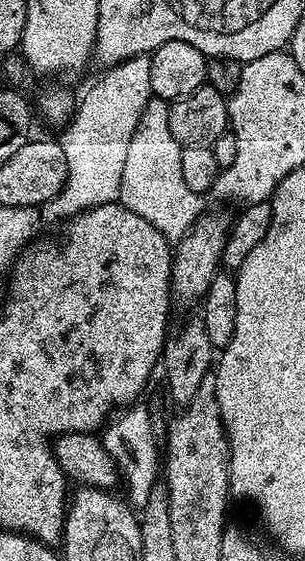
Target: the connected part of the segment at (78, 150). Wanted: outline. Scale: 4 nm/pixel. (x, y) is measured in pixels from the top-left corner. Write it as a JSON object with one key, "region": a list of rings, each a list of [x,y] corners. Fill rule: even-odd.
{"region":[[[143,55],[122,61],[119,65],[109,66],[103,73],[106,74],[83,97],[80,97],[73,117],[61,130],[61,133],[63,132],[60,134],[62,150],[68,159],[68,179],[66,188],[59,197],[55,197],[53,201],[49,202],[48,209],[63,219],[69,219],[82,213],[93,205],[112,205],[118,201],[120,179],[124,173],[124,158],[128,155],[128,143],[132,141],[136,123],[152,96],[149,56]]]}

